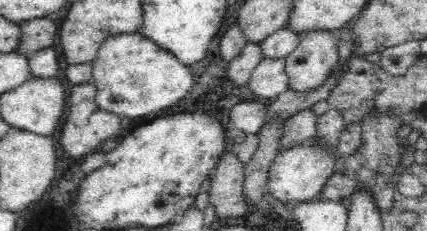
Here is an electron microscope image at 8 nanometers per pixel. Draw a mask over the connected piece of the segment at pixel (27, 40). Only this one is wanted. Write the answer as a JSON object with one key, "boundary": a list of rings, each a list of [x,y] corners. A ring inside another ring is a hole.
{"boundary":[[[32,17],[19,22],[22,40],[16,51],[30,58],[34,52],[52,47],[58,36],[58,24],[49,17]]]}

